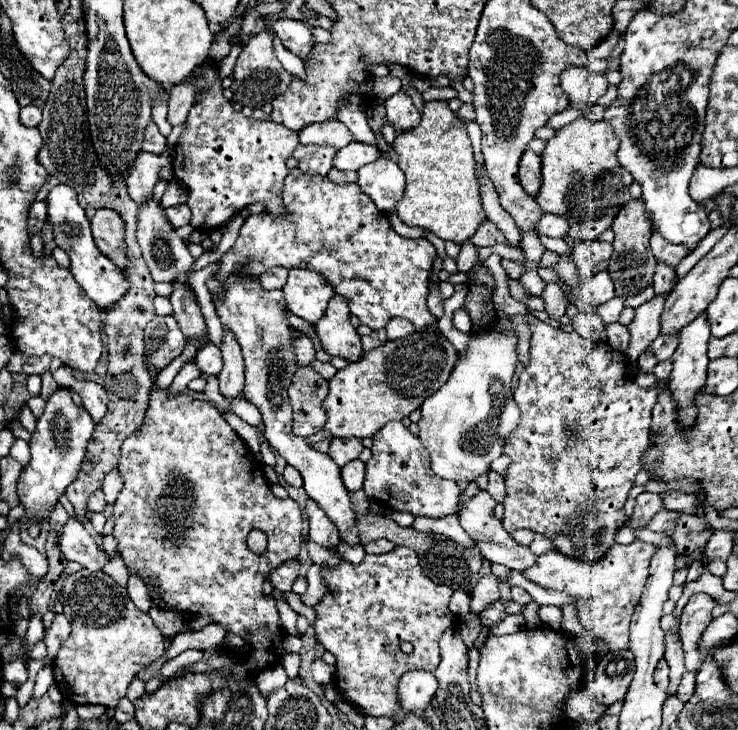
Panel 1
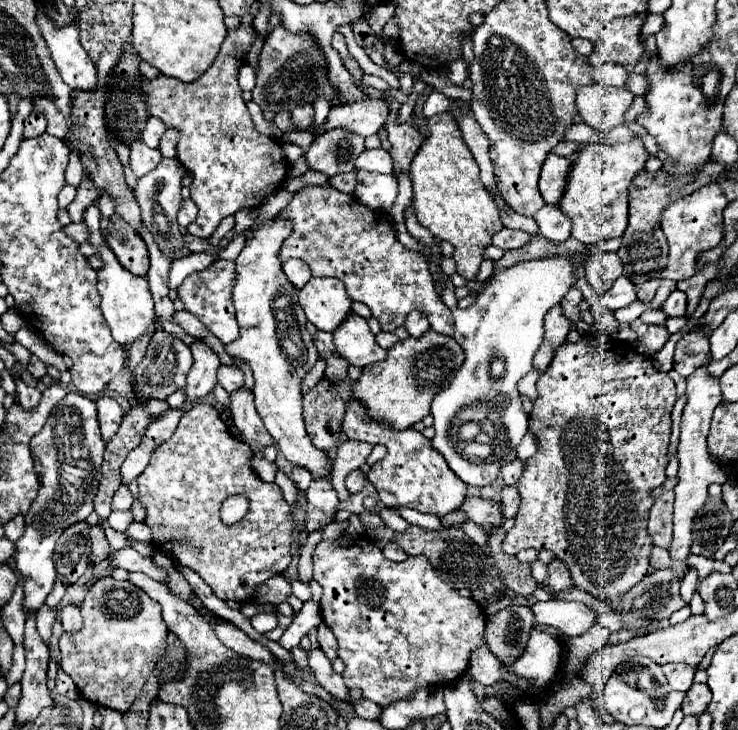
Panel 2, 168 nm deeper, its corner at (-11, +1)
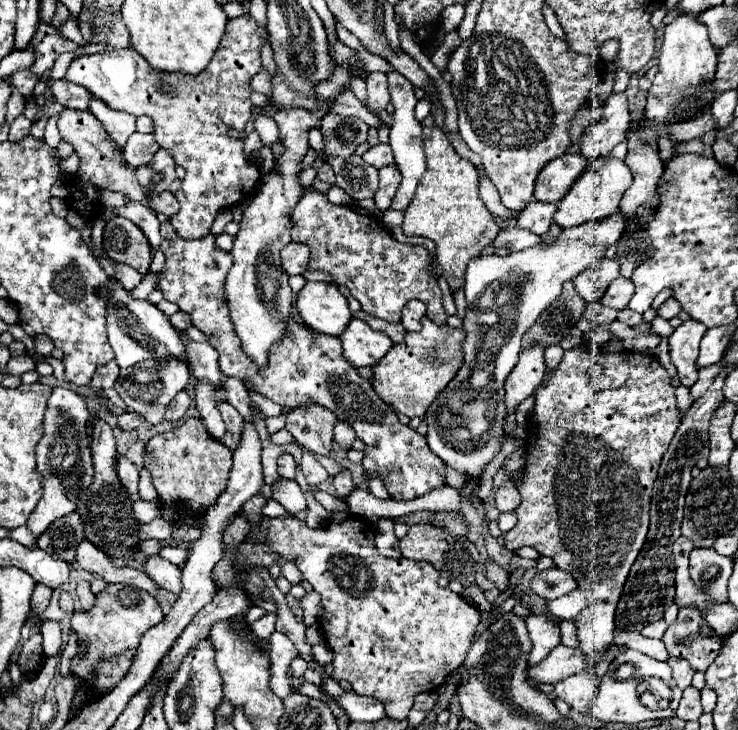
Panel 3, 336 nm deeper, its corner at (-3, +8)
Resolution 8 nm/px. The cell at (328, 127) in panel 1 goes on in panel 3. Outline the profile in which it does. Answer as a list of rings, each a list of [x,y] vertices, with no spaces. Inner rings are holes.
[[[372,72],[366,78],[366,88],[368,88],[368,110],[388,106],[390,92],[388,92],[388,78],[384,72]]]

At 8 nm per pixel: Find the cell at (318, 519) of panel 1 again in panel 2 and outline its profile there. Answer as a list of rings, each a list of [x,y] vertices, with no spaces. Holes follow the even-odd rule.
[[[326,479],[314,481],[314,483],[312,483],[312,487],[308,487],[306,495],[308,495],[310,505],[314,505],[316,509],[324,511],[330,519],[334,519],[334,513],[338,511],[340,501],[338,501],[338,495],[336,495],[334,487],[332,487]]]

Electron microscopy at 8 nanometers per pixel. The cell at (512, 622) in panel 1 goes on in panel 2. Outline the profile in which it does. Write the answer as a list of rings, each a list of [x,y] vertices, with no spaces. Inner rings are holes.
[[[550,599],[546,603],[532,605],[536,623],[552,625],[562,631],[564,637],[578,637],[594,623],[594,611],[584,603]]]

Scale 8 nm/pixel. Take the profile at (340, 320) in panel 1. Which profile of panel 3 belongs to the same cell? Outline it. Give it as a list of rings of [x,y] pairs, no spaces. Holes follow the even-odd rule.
[[[358,318],[350,320],[346,332],[340,336],[340,342],[344,348],[344,358],[356,368],[376,366],[380,358],[394,346],[386,334],[372,330],[364,320]]]

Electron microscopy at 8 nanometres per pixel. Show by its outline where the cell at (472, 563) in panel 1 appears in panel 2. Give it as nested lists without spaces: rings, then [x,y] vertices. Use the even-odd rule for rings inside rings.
[[[464,521],[462,523],[462,529],[464,529],[464,533],[482,549],[482,551],[486,551],[488,549],[488,533],[484,531],[484,529],[480,529],[476,523],[472,523],[472,521]]]

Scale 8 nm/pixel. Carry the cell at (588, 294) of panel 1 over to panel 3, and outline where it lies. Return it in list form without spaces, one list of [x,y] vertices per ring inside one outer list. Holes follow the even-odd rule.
[[[618,276],[606,290],[604,298],[602,298],[602,304],[604,306],[610,306],[610,308],[616,308],[616,310],[624,310],[630,302],[634,294],[634,284],[632,280],[624,278],[624,276]]]

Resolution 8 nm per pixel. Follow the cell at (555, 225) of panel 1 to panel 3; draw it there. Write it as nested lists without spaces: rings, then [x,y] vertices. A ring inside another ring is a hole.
[[[532,200],[520,214],[520,218],[516,220],[516,226],[530,230],[538,236],[542,236],[544,232],[548,232],[550,224],[552,224],[552,216],[556,212],[556,204],[544,204],[538,200]]]

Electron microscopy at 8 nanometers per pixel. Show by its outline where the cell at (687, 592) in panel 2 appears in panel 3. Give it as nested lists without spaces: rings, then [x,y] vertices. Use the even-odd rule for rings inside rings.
[[[680,610],[678,620],[668,626],[664,634],[664,644],[670,656],[688,660],[696,670],[704,672],[708,664],[718,656],[722,640],[712,640],[700,636],[700,612],[698,610]]]

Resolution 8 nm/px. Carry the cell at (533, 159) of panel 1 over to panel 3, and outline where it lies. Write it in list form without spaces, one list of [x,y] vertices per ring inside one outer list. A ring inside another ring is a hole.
[[[562,154],[548,162],[538,174],[534,198],[538,202],[560,202],[584,166],[588,166],[588,160],[582,154]]]

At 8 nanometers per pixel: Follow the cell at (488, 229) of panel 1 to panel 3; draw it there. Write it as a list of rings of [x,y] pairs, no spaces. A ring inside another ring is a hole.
[[[504,228],[504,230],[498,232],[498,236],[494,240],[494,246],[506,246],[506,248],[510,248],[514,252],[514,250],[524,250],[524,248],[536,246],[540,242],[542,242],[542,238],[532,234],[532,232],[528,232],[528,230]]]

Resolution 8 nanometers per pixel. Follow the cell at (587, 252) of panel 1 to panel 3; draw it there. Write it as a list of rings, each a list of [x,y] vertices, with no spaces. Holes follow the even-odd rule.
[[[602,258],[598,264],[586,268],[584,272],[580,272],[574,278],[574,286],[576,286],[578,294],[586,302],[600,302],[604,292],[606,292],[606,288],[610,286],[610,282],[614,278],[618,278],[618,274],[620,274],[618,260]]]

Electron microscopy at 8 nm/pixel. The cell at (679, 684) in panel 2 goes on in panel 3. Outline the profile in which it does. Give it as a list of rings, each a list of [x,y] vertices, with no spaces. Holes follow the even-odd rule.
[[[670,658],[668,660],[672,672],[674,672],[674,682],[680,690],[688,688],[692,684],[692,676],[696,674],[696,670],[684,660],[684,658]]]

